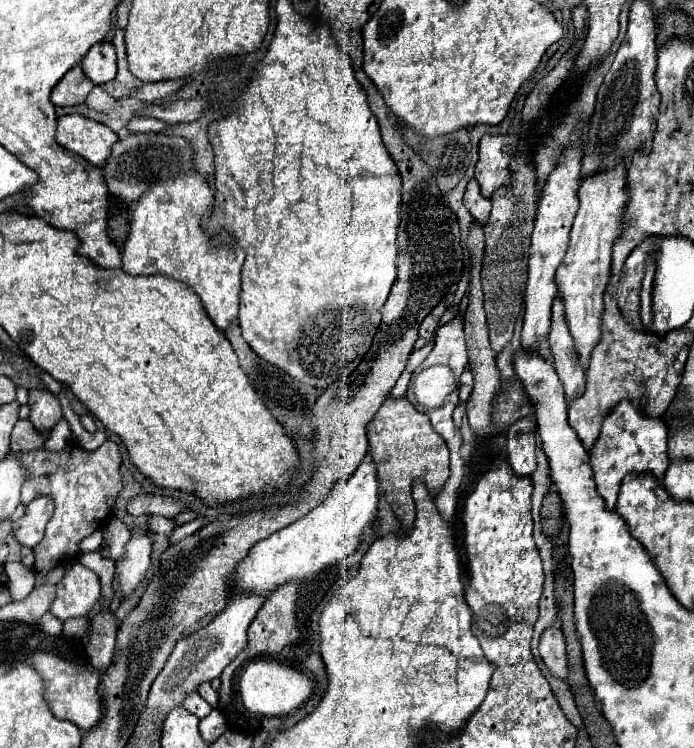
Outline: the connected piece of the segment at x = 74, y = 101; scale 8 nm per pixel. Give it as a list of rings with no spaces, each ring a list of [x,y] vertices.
[[[75,65],[71,71],[67,71],[67,75],[53,87],[51,93],[51,103],[55,107],[73,107],[73,105],[81,105],[85,103],[85,97],[89,95],[89,91],[93,89],[93,83],[89,81],[89,77],[79,69],[79,65]]]

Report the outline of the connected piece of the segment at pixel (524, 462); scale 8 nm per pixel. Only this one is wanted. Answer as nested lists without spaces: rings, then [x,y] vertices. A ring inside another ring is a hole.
[[[535,429],[507,437],[507,461],[519,477],[531,477],[537,469]]]

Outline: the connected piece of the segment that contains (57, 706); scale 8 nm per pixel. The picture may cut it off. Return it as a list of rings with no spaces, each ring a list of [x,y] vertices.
[[[35,653],[31,657],[31,663],[45,681],[45,697],[47,697],[55,717],[71,721],[83,731],[89,731],[99,725],[99,721],[103,719],[103,713],[105,713],[101,693],[99,693],[99,685],[101,685],[99,669],[95,669],[91,665],[75,665],[75,663],[63,661],[53,653]]]

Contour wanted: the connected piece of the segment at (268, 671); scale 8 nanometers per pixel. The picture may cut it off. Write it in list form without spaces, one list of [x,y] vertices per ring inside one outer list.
[[[251,661],[243,667],[239,677],[239,693],[243,697],[245,707],[251,713],[265,715],[265,717],[285,717],[299,709],[311,695],[313,681],[287,665],[279,665],[275,661]]]

